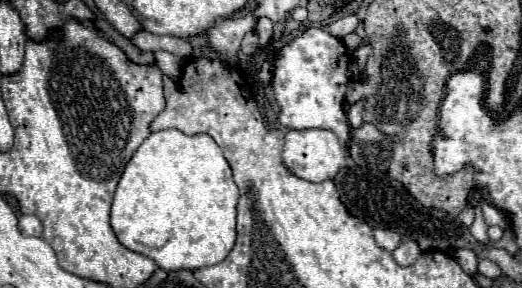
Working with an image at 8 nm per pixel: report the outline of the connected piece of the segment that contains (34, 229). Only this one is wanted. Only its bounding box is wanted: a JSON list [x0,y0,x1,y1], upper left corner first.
[18,214,42,236]

